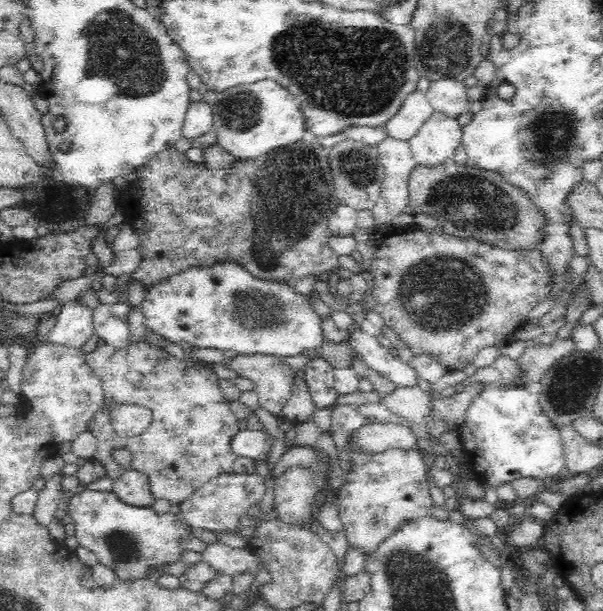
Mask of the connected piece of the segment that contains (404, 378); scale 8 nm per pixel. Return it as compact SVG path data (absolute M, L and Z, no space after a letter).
M351 328L348 340L356 350L358 361L387 377L398 388L413 388L420 383L421 377L417 369L390 354L389 348L382 347L376 336L371 336L360 328Z

